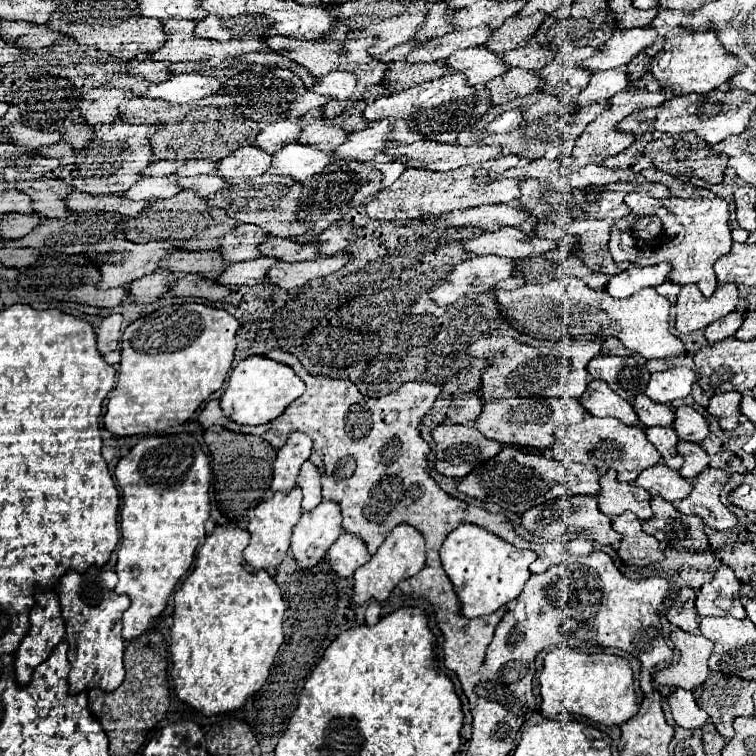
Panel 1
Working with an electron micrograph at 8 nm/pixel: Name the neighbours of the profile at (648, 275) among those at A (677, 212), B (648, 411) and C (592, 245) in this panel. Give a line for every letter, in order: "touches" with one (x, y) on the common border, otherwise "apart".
A: touches (652, 265)
B: apart
C: touches (619, 272)

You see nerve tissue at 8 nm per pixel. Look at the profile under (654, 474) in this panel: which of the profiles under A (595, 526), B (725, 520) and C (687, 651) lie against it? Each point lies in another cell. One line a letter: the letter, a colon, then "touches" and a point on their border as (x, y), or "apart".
A: apart
B: touches (685, 496)
C: apart

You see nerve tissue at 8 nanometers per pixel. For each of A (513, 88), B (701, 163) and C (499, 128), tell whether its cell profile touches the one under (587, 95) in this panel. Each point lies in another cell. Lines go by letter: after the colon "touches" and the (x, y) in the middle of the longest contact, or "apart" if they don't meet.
A: apart
B: apart
C: touches (590, 104)

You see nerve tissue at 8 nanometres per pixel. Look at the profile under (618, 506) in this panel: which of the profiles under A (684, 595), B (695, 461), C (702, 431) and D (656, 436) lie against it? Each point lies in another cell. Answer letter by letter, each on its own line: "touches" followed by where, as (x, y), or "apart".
A: apart
B: apart
C: apart
D: apart

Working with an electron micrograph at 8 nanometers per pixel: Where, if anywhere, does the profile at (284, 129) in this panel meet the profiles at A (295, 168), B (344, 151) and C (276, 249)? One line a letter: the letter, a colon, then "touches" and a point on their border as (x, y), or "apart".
A: touches (283, 145)
B: apart
C: apart

